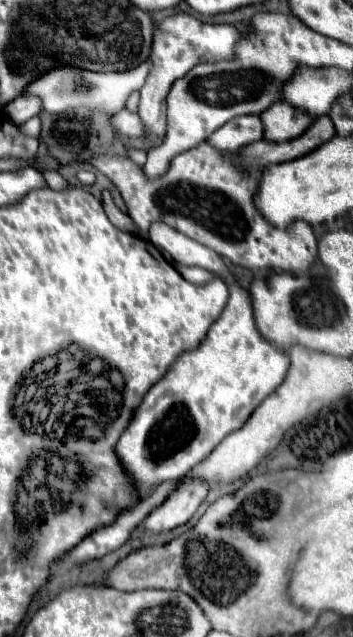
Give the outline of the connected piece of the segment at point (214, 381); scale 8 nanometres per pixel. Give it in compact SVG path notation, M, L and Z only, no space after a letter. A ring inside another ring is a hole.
M154 222L148 230L148 238L176 262L188 260L188 266L218 272L230 288L230 300L200 346L182 352L166 376L148 390L148 398L142 398L132 422L116 444L118 460L138 496L152 492L166 480L174 482L182 478L192 466L202 462L206 454L210 454L230 432L238 430L254 408L282 384L288 370L288 354L270 346L270 342L260 336L248 292L234 282L214 250L190 240L164 222Z

